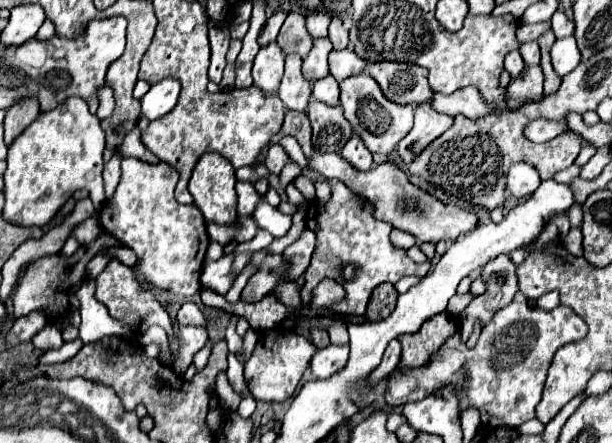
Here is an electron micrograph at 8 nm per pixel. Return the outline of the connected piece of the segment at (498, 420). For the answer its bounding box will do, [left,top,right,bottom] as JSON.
[385,301,585,427]

